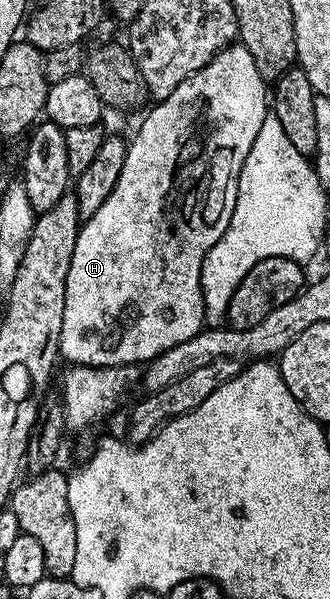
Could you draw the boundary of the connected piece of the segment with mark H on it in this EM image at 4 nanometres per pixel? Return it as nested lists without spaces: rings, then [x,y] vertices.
[[[233,43],[228,48],[221,49],[220,52],[215,53],[210,59],[210,63],[206,63],[206,67],[194,71],[194,75],[190,75],[182,83],[178,83],[178,87],[174,87],[174,91],[170,91],[170,95],[165,101],[155,102],[151,107],[153,109],[145,115],[144,122],[140,125],[140,130],[133,137],[130,137],[128,141],[128,154],[122,163],[122,175],[118,175],[118,183],[114,183],[114,191],[110,191],[110,199],[106,199],[106,203],[102,203],[102,207],[98,207],[98,211],[94,211],[94,215],[90,215],[81,224],[80,234],[74,243],[74,255],[70,259],[70,275],[66,275],[66,311],[62,311],[62,335],[60,336],[60,357],[63,360],[68,360],[68,363],[72,365],[140,365],[141,363],[152,361],[166,351],[170,351],[170,347],[178,347],[178,343],[186,343],[186,339],[194,339],[194,335],[198,335],[200,330],[205,328],[204,300],[200,290],[202,263],[206,259],[210,247],[214,247],[214,243],[218,243],[218,239],[222,239],[222,235],[234,215],[240,172],[246,163],[246,155],[250,155],[250,147],[254,147],[254,139],[258,139],[258,130],[261,129],[262,123],[270,111],[270,89],[262,79],[262,75],[258,75],[258,71],[254,67],[254,59],[250,59],[250,51],[246,51],[246,47],[242,44]]]

